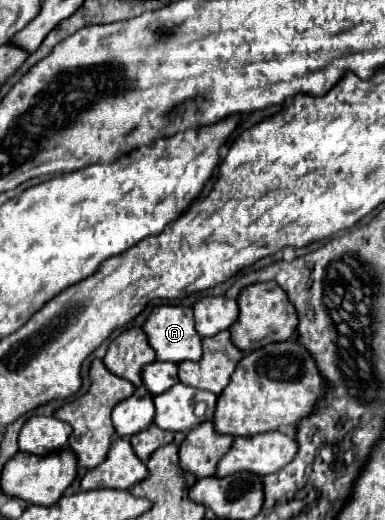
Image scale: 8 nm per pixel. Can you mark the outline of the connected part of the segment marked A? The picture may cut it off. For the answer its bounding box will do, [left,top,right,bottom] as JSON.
[143,306,201,362]

